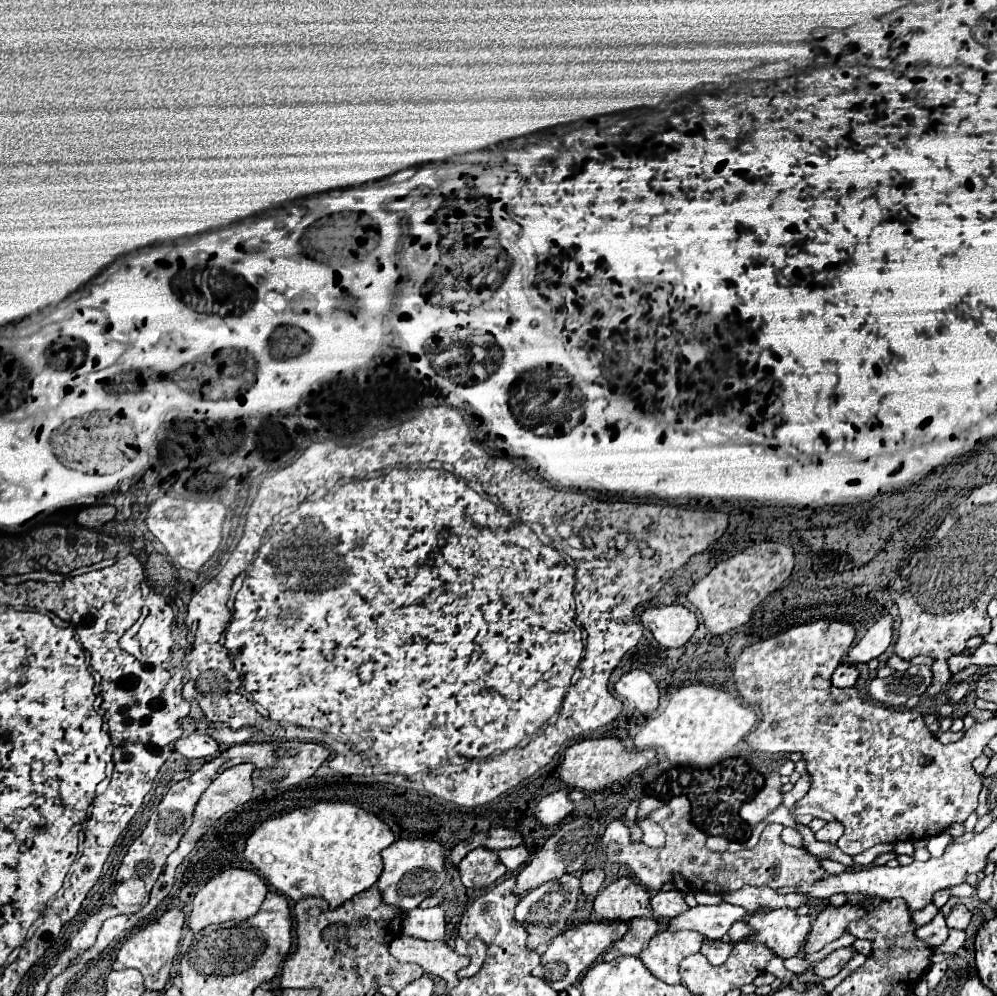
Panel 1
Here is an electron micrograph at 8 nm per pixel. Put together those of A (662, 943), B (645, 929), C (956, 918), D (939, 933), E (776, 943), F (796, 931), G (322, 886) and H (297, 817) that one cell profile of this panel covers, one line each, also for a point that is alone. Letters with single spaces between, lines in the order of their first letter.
A
B
C
D
E F
G H

